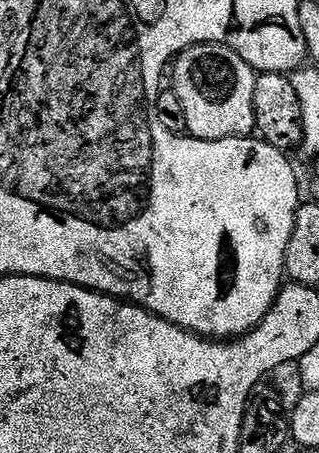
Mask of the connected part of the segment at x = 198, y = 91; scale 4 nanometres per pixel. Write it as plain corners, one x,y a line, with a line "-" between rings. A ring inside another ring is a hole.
195,44
179,52
172,64
172,91
184,106
186,132
195,140
241,140
255,131
254,95
258,76
240,54
222,44

